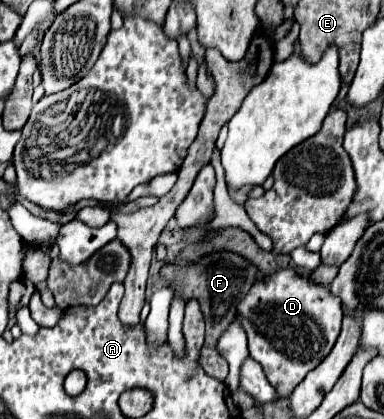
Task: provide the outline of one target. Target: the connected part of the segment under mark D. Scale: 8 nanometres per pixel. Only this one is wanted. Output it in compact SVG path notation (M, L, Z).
M279 268L257 280L239 302L237 314L247 334L249 356L257 360L269 384L277 390L275 400L289 398L295 386L323 362L341 330L341 300L329 294L329 286L313 282L295 268Z

